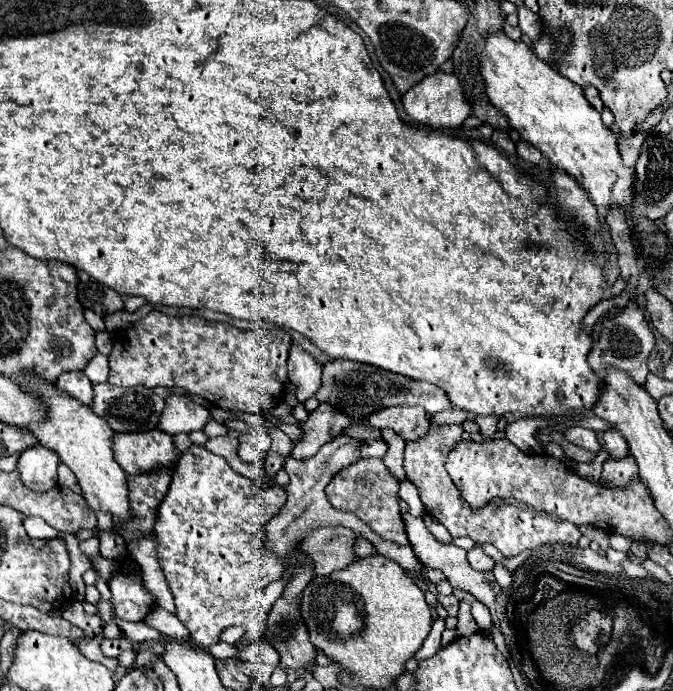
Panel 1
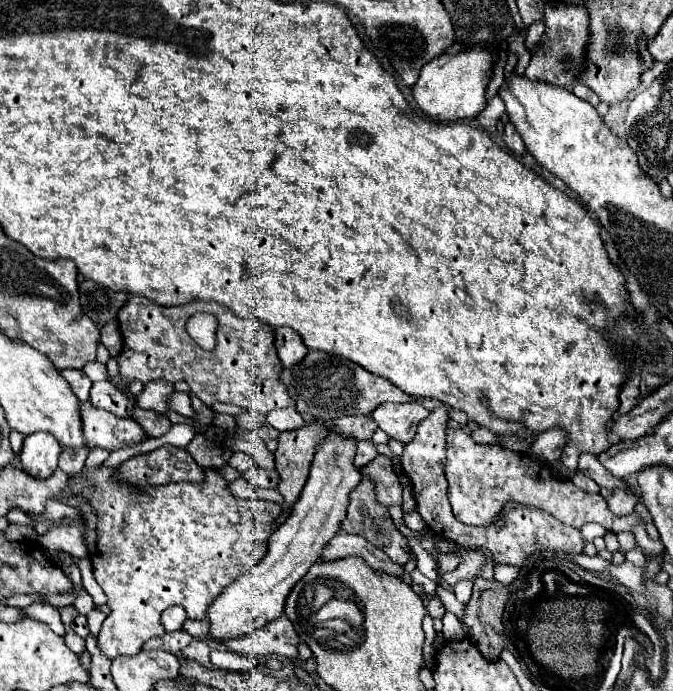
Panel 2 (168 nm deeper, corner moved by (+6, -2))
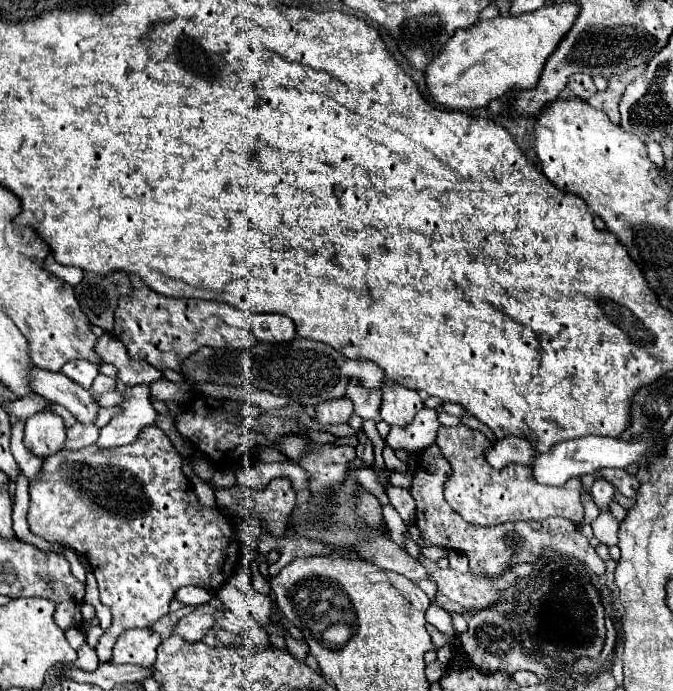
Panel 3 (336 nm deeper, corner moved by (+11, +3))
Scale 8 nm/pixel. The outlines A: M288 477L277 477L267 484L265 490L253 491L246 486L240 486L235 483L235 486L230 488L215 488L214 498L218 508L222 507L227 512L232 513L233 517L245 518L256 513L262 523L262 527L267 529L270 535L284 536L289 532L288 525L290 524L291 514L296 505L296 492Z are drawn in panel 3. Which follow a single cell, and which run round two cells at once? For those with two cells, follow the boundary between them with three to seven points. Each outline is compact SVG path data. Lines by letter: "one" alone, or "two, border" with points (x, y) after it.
A: one

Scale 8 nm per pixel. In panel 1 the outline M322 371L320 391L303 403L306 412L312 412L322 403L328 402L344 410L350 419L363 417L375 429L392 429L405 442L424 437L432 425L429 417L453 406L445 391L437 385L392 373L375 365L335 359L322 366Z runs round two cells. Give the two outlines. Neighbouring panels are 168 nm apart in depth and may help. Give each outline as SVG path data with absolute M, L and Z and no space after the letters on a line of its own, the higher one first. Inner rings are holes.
M335 359L333 362L322 366L322 371L320 391L303 403L306 412L314 411L324 402L331 403L340 410L344 410L350 419L355 417L367 418L367 415L375 411L397 405L420 406L429 416L453 406L445 391L437 385L392 373L392 371L381 369L375 365Z
M397 405L367 415L371 427L392 429L404 441L417 441L430 430L429 414L420 406Z

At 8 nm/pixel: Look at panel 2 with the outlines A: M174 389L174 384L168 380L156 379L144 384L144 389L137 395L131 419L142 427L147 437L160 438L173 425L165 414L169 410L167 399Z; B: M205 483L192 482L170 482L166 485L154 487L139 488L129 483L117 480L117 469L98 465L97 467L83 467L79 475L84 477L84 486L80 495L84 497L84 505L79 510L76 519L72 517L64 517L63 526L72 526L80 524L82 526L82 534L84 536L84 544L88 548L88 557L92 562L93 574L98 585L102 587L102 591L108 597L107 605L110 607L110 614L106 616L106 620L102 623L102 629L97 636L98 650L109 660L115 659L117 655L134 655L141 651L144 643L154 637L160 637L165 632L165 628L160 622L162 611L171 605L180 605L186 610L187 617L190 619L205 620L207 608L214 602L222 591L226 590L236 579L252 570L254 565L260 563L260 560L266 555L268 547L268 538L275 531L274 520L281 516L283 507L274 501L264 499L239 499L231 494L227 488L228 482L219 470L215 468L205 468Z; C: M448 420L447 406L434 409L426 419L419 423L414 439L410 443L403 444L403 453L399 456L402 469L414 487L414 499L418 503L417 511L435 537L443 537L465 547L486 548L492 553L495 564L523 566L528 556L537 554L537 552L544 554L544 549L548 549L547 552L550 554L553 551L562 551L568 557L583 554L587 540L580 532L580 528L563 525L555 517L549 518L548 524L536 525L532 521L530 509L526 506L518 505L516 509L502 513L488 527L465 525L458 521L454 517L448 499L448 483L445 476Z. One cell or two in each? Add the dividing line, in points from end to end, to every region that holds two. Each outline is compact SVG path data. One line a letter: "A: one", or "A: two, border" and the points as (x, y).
A: two, border (135, 406), (151, 408), (158, 413), (164, 414)
B: one
C: one

